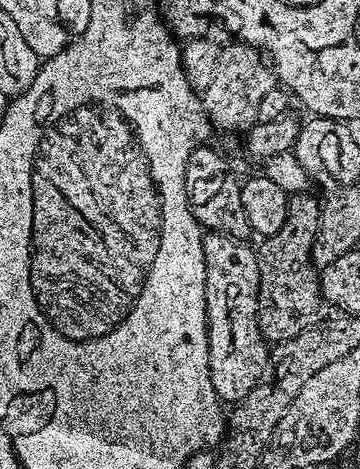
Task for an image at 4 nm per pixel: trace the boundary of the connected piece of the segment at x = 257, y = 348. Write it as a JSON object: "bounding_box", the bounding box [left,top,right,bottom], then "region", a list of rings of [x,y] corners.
{"bounding_box":[204,234,270,404],"region":[[[204,234],[210,384],[214,384],[214,392],[224,404],[240,402],[256,387],[270,353],[270,343],[258,328],[256,315],[256,298],[260,294],[258,254],[248,244],[225,234]]]}

